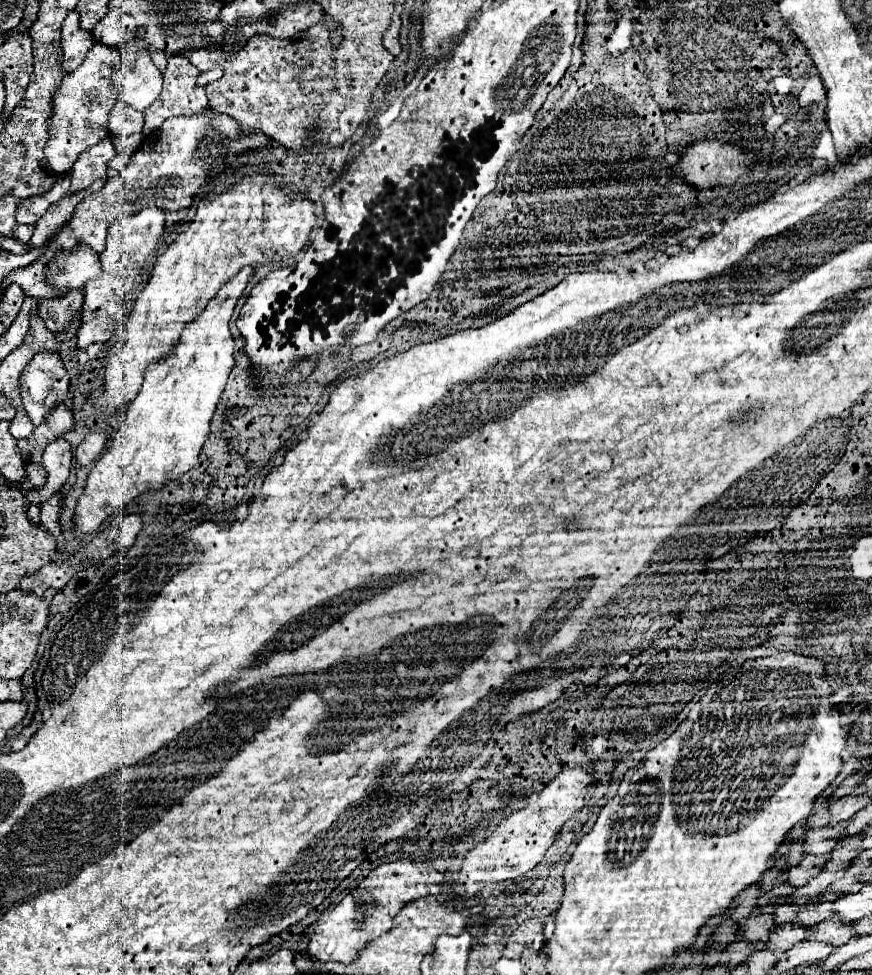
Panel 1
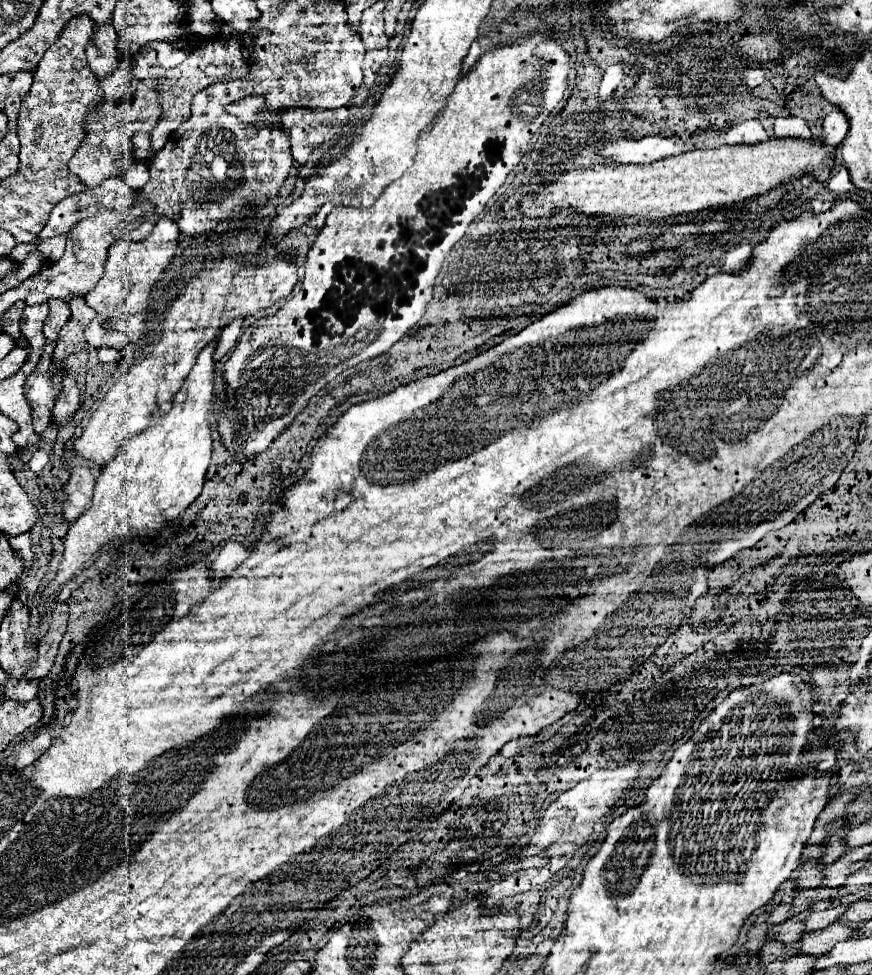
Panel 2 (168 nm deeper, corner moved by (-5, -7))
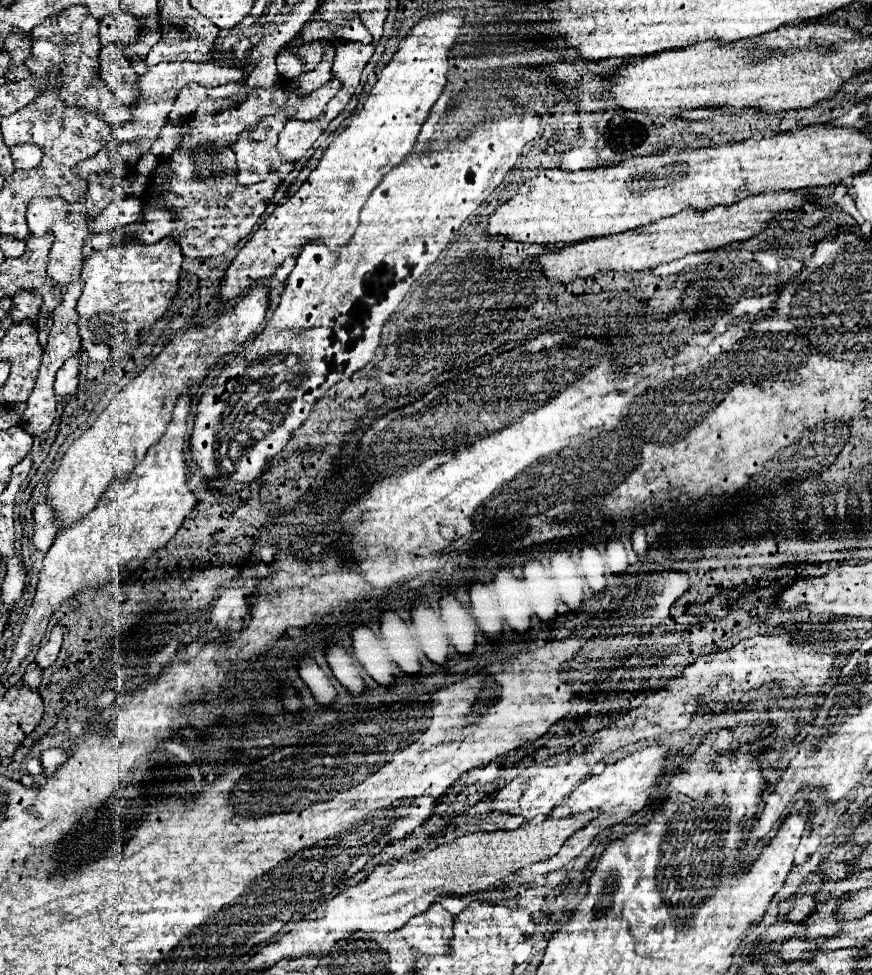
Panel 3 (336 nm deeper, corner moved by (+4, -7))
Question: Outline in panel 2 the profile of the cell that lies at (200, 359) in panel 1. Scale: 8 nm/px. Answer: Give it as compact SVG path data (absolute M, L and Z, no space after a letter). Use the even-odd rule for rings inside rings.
M219 336L215 338L215 340L211 340L211 344L207 344L201 352L199 352L199 356L197 356L197 362L195 362L195 366L191 368L191 372L189 372L189 376L185 378L185 382L183 382L183 386L181 386L181 390L173 396L173 400L171 400L171 410L169 412L165 412L163 416L157 416L151 424L149 424L149 428L145 428L143 432L139 432L139 436L133 436L133 438L129 438L121 448L119 448L119 452L117 452L117 456L101 470L101 474L99 474L99 478L97 478L97 484L95 484L95 492L93 492L93 504L91 504L91 508L87 510L87 512L83 512L73 524L71 524L71 528L69 528L69 532L67 532L67 536L65 536L65 552L63 552L63 562L61 562L61 566L59 566L59 570L57 570L57 576L51 580L51 584L45 588L45 592L43 592L43 600L41 600L41 612L45 612L45 600L55 592L55 590L59 590L59 586L61 584L65 584L65 582L69 582L103 546L107 546L109 542L115 542L115 540L119 540L119 538L131 538L131 536L143 536L143 538L151 538L151 536L155 536L167 522L171 522L171 520L175 520L179 514L183 514L185 512L185 508L201 494L201 488L203 488L203 482L205 482L205 472L207 472L207 468L209 468L209 462L211 462L211 450L213 450L213 438L211 438L211 430L213 430L213 418L211 416L215 416L215 406L217 406L217 396L215 396L215 366L217 366L217 362L215 362L215 348L217 348L217 340L219 340Z

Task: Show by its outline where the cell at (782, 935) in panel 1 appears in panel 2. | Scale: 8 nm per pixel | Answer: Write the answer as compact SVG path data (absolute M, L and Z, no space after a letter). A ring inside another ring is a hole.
M829 926L817 932L805 932L801 934L801 940L797 942L801 954L809 954L809 956L819 956L825 954L833 948L835 942L845 940L845 930L841 926Z

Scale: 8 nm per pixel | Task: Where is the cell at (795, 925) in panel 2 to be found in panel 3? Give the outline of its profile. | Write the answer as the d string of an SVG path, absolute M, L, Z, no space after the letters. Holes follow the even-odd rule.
M830 900L826 904L822 904L806 922L804 922L804 932L806 938L816 940L816 938L830 938L830 936L838 936L844 932L842 924L836 922L836 908L838 908L838 900Z

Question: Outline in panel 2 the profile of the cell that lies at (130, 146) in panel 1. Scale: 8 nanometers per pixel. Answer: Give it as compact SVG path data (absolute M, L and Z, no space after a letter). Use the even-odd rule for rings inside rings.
M135 160L129 170L125 172L125 182L129 184L129 188L135 192L139 188L143 188L143 184L149 180L149 168L145 160Z

